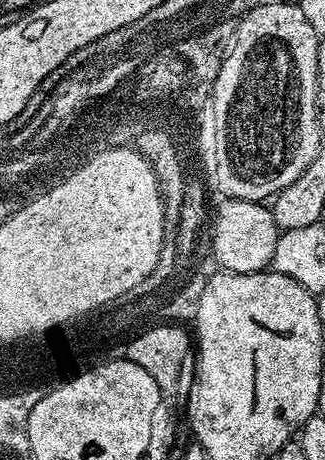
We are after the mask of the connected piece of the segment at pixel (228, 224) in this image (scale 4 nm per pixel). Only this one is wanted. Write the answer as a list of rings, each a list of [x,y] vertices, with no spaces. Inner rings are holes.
[[[225,199],[220,203],[222,205],[218,207],[217,214],[211,217],[211,252],[218,266],[225,271],[264,270],[273,260],[274,243],[279,236],[272,212],[256,201]]]

